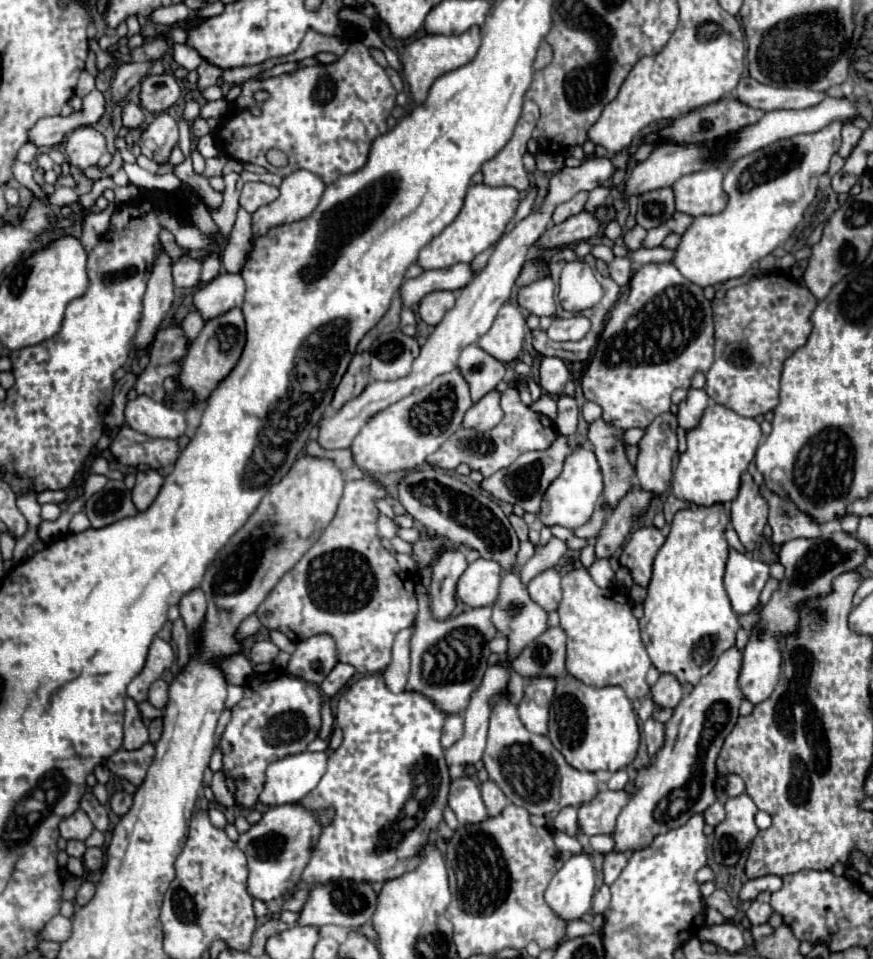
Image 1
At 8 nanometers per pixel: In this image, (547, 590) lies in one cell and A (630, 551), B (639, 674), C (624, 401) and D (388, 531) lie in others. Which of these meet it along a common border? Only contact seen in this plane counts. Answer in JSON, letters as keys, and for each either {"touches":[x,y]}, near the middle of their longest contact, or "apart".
{"A":"apart","B":{"touches":[561,592]},"C":"apart","D":"apart"}

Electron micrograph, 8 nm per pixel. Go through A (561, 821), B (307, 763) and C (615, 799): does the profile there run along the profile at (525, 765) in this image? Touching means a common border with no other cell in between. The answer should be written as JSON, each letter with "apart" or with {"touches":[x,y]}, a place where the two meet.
{"A":{"touches":[560,810]},"B":"apart","C":{"touches":[591,799]}}

